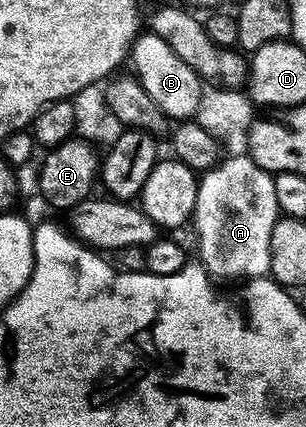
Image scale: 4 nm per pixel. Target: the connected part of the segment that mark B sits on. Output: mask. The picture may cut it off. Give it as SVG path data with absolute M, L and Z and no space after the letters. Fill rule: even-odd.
M148 31L138 34L130 48L129 61L133 63L134 76L169 120L192 120L196 116L204 91L202 78L163 39Z

